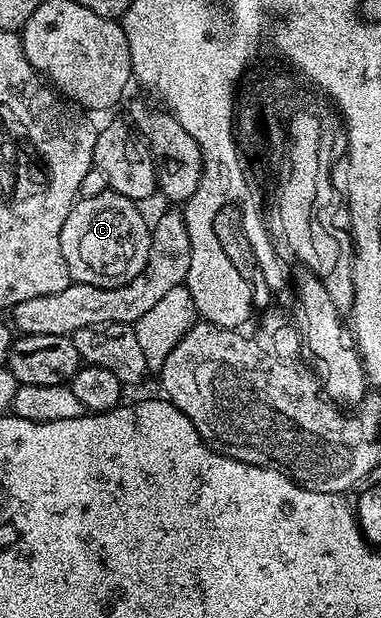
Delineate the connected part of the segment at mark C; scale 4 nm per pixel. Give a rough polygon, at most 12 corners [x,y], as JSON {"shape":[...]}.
{"shape":[[115,190],[86,194],[63,221],[72,282],[130,283],[151,223]]}

